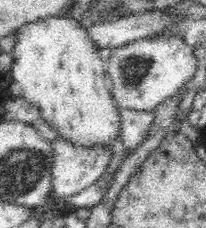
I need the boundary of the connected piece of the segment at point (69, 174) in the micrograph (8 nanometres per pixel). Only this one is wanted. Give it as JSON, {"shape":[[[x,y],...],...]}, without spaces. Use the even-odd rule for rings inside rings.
{"shape":[[[60,137],[53,141],[51,167],[53,195],[57,198],[70,197],[96,183],[106,173],[111,156],[108,150],[100,146],[76,147]]]}

